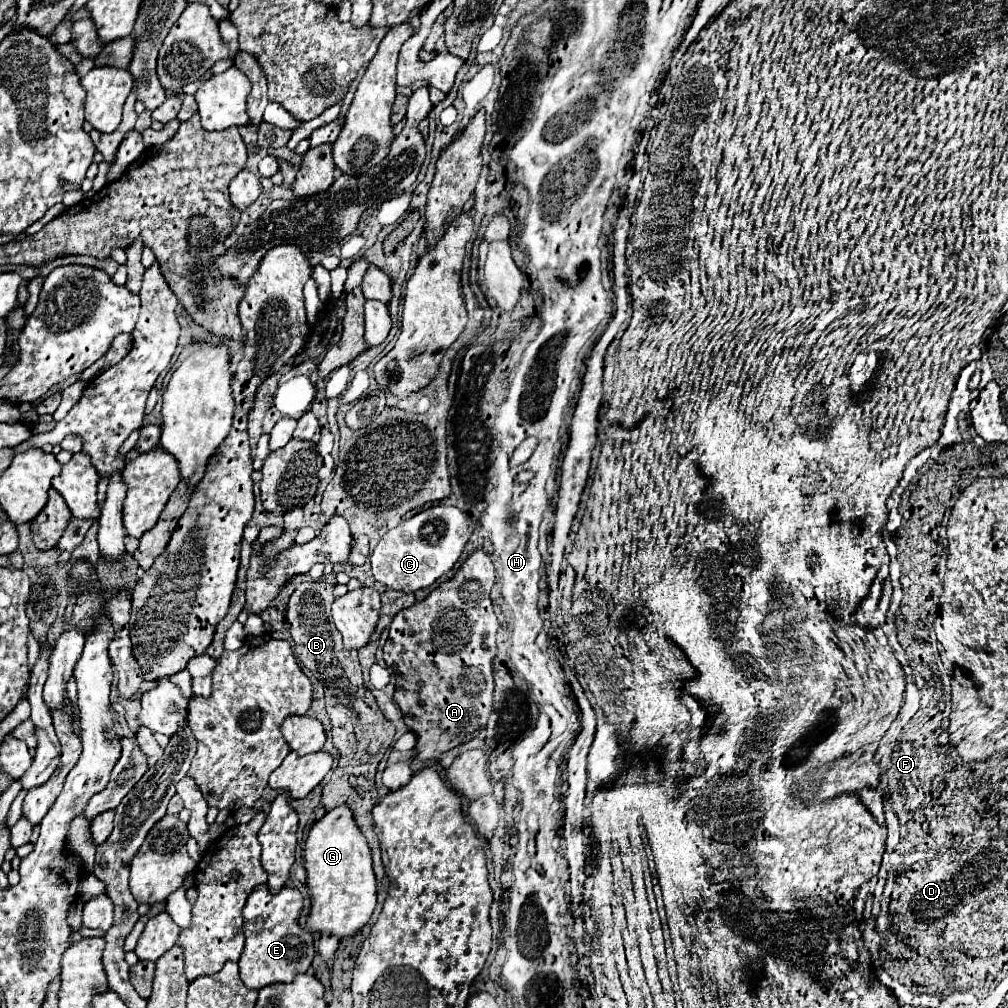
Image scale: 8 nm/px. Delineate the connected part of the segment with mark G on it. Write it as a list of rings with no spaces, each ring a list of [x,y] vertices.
[[[336,807],[312,825],[304,845],[304,867],[308,875],[306,885],[312,895],[306,929],[316,933],[326,931],[338,939],[360,931],[376,905],[376,877],[368,843],[356,827],[350,807]]]

